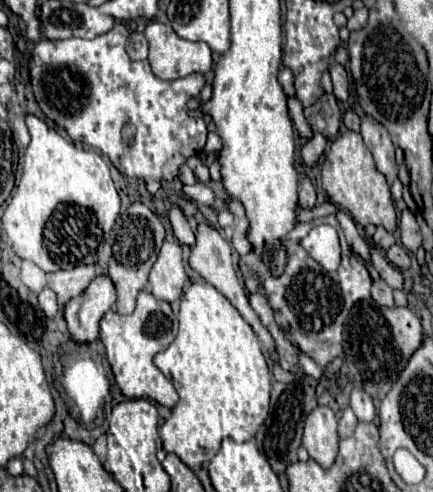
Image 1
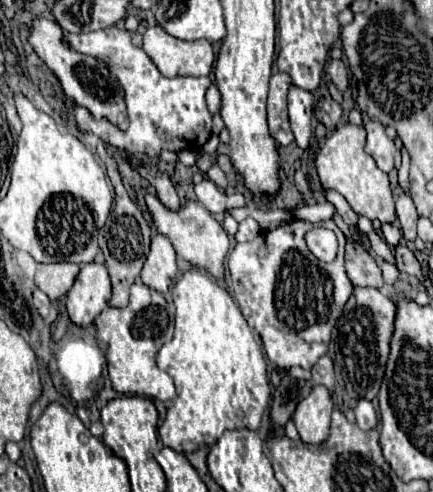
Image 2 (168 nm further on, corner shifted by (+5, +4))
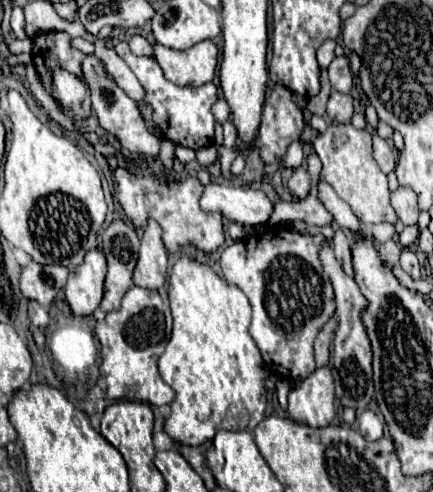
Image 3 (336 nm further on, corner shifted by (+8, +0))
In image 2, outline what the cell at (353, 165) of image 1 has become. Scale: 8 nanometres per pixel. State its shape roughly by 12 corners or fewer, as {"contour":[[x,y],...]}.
{"contour":[[341,124],[315,160],[355,214],[395,222],[389,178],[365,128]]}

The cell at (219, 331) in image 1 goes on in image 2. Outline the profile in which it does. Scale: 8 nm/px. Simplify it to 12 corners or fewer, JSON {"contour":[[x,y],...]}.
{"contour":[[207,272],[173,284],[157,366],[177,388],[159,436],[177,452],[257,430],[267,362]]}

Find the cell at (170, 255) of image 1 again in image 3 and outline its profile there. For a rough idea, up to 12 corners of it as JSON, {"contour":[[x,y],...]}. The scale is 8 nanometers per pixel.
{"contour":[[148,220],[134,284],[158,290],[166,282],[168,252],[162,228]]}

